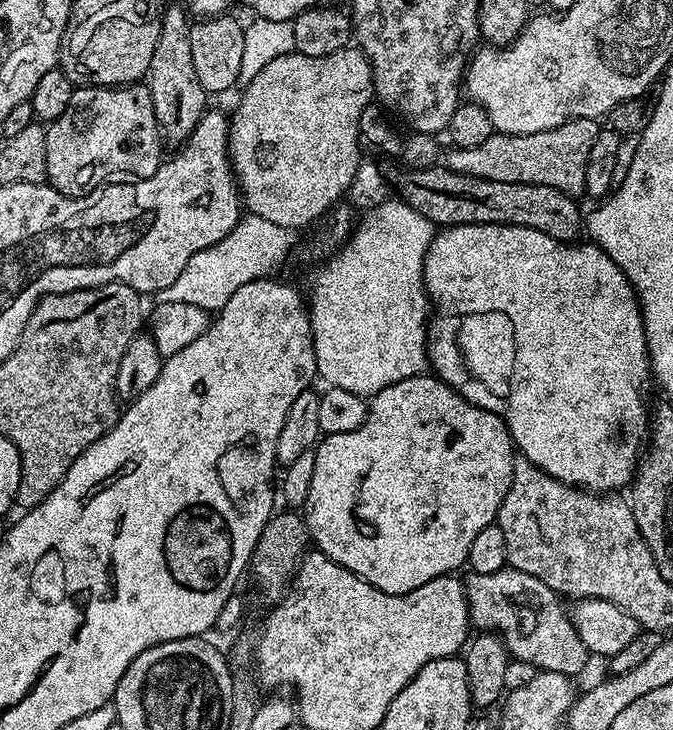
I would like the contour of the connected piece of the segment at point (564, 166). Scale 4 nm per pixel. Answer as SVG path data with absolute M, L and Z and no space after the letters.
M579 116L577 120L567 120L550 130L542 130L525 136L493 134L486 138L482 155L484 164L467 165L469 176L481 176L484 180L510 182L511 184L541 184L554 186L569 194L584 192L586 162L590 150L602 130L593 117Z

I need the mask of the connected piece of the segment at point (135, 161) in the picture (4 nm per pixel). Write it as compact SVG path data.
M143 83L125 84L123 86L80 86L75 89L70 98L70 106L59 118L51 121L46 128L46 170L48 171L47 183L58 189L63 196L82 196L111 181L113 178L143 178L154 174L160 169L162 155L160 156L160 142L162 143L162 131L155 118L154 102L151 98L151 90Z

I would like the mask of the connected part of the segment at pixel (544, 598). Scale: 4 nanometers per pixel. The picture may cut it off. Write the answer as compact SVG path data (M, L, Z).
M506 566L494 574L472 574L469 577L466 580L466 591L471 623L475 627L477 624L477 629L491 630L503 636L511 659L530 662L536 669L546 672L573 674L572 672L583 670L584 663L590 660L588 647L578 636L578 630L569 609L568 612L564 609L565 601L550 586L511 566Z

